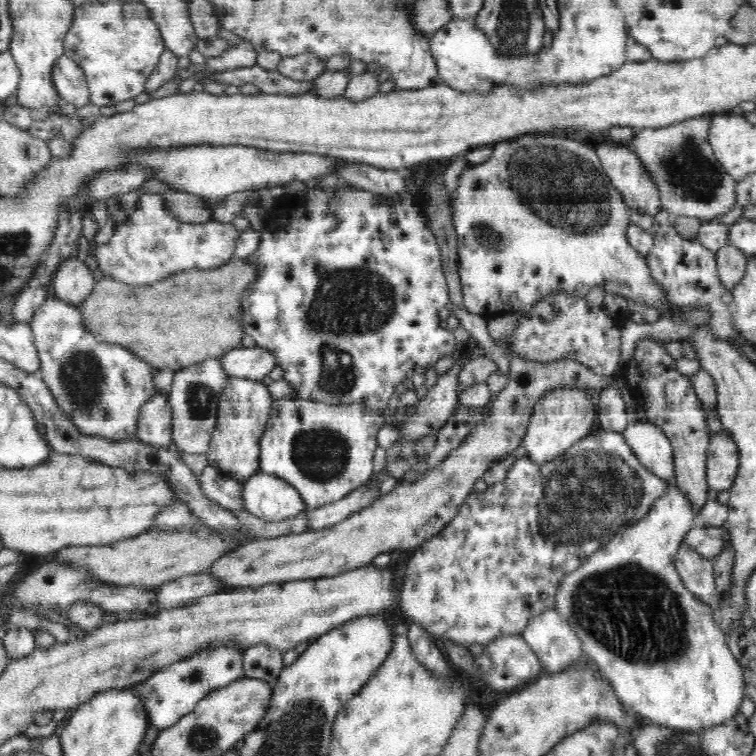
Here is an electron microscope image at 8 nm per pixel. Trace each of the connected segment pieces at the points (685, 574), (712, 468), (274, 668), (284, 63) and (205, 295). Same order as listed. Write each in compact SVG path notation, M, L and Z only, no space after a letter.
M682 544L675 555L674 566L685 588L698 600L711 605L716 595L712 559L698 555L689 544Z
M726 432L711 435L707 448L706 480L716 492L729 490L739 469L738 449Z
M259 643L253 645L245 656L245 676L274 683L277 680L280 671L284 668L284 664L282 663L283 657L283 652L280 652L277 649L272 650L266 644Z
M304 52L280 60L278 73L294 80L312 80L326 72L326 61L314 52Z
M234 258L220 268L194 269L194 274L170 278L170 282L154 286L154 290L146 286L142 286L142 290L126 290L126 286L114 286L114 282L100 278L93 286L92 296L78 310L85 322L94 329L94 333L100 333L105 342L126 347L126 350L140 355L158 369L177 371L210 358L221 357L232 349L242 348L241 340L245 331L242 317L244 307L241 302L249 284L255 281L257 272L247 263L246 258Z

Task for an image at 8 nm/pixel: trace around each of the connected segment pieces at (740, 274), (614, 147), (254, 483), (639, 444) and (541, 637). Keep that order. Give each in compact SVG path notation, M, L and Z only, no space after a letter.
M729 242L722 245L721 249L715 252L717 260L717 271L721 278L721 283L729 290L740 284L745 276L748 264L748 257Z
M607 140L595 145L604 173L612 185L620 192L624 202L632 212L655 216L660 209L660 193L654 181L644 171L643 166L631 154L626 144L615 144Z
M258 472L242 484L246 511L267 522L284 522L300 517L309 508L289 482Z
M638 420L630 422L621 433L646 468L666 481L675 478L674 450L661 427Z
M554 607L532 618L520 636L539 659L543 672L550 676L574 668L574 660L583 656L582 642Z

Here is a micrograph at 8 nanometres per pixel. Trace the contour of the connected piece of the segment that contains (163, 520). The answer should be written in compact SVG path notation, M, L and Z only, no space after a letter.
M178 502L168 503L168 506L160 508L159 514L152 520L152 530L200 530L206 528L193 512L190 512L188 504L180 506Z

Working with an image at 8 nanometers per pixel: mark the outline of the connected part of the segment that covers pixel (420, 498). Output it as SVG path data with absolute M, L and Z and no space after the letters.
M512 358L507 377L507 385L490 401L490 410L483 422L438 464L438 468L423 474L422 480L413 483L400 481L392 492L380 496L370 507L320 533L302 532L248 541L214 561L207 573L226 587L256 589L267 583L338 577L350 570L364 568L382 552L420 549L425 542L438 537L461 513L461 507L472 494L470 490L476 488L474 482L483 478L490 466L506 459L510 450L522 444L520 440L527 433L534 405L546 391L574 385L602 394L610 388L608 379L574 360L558 360L542 365Z

